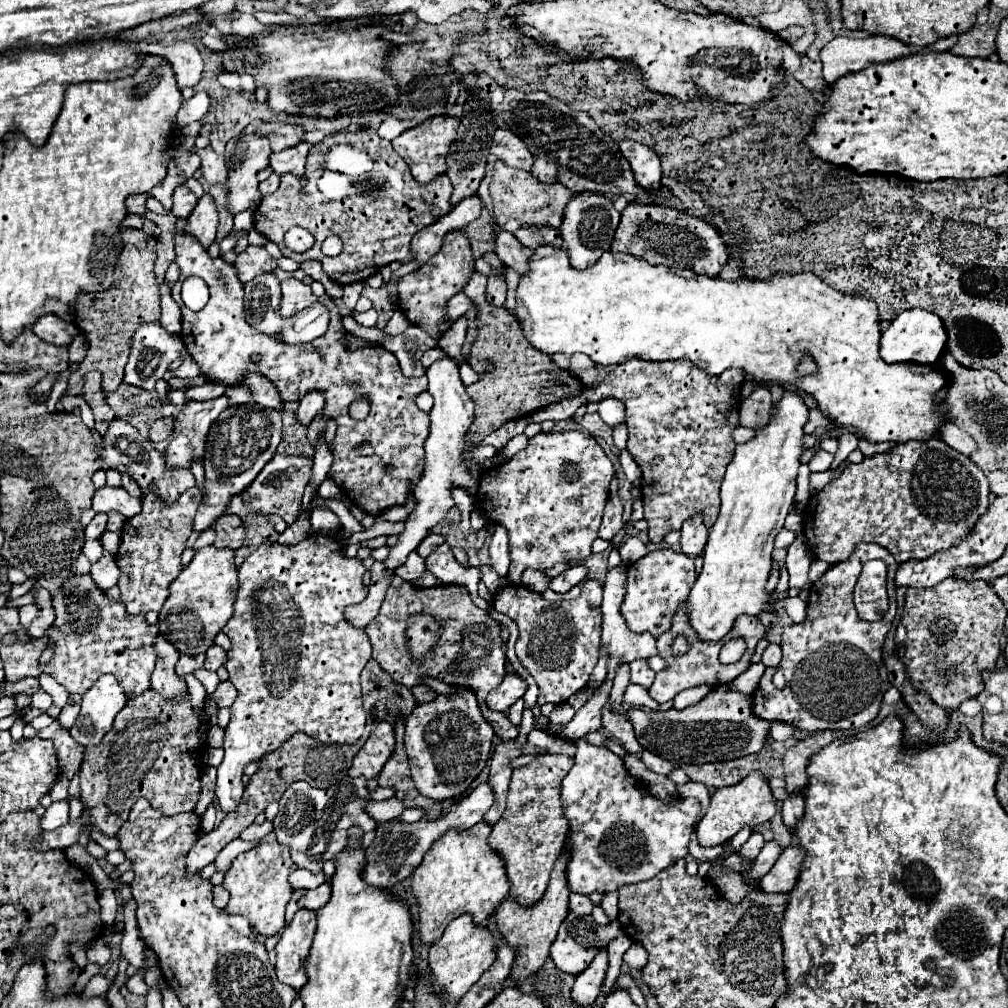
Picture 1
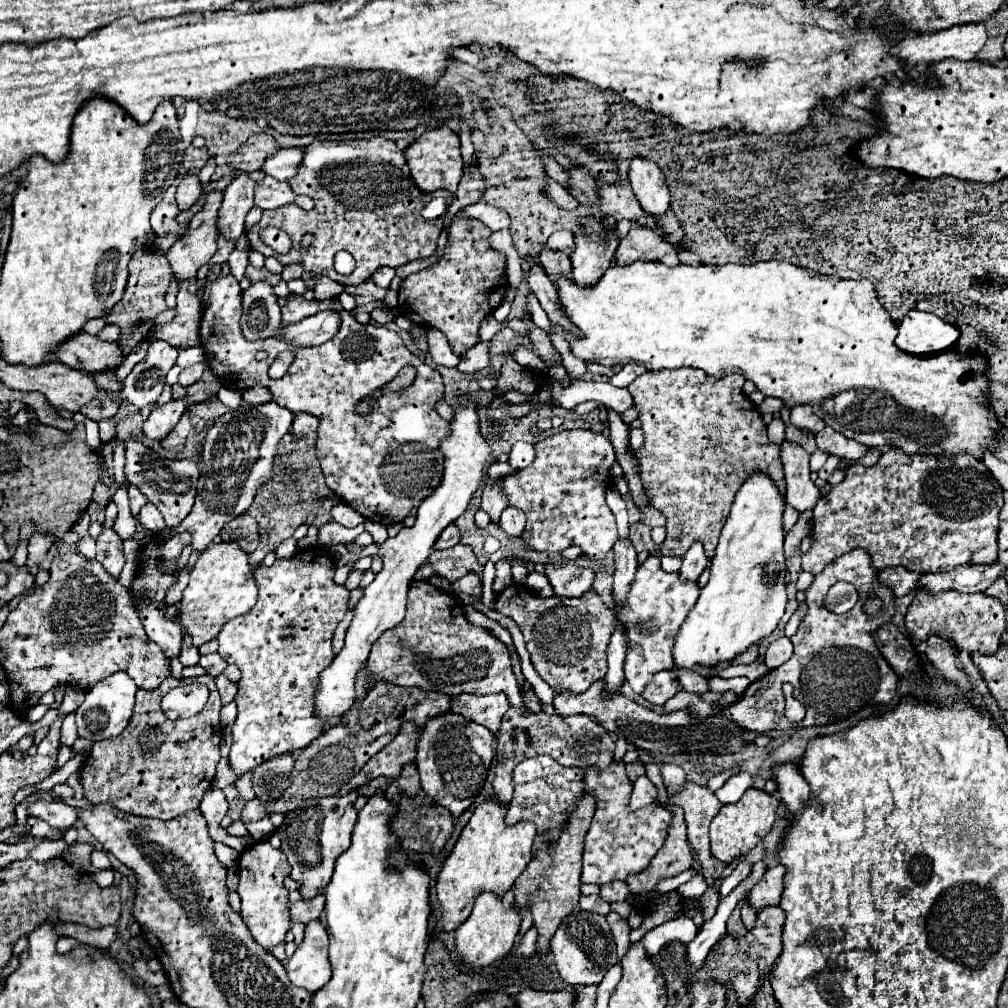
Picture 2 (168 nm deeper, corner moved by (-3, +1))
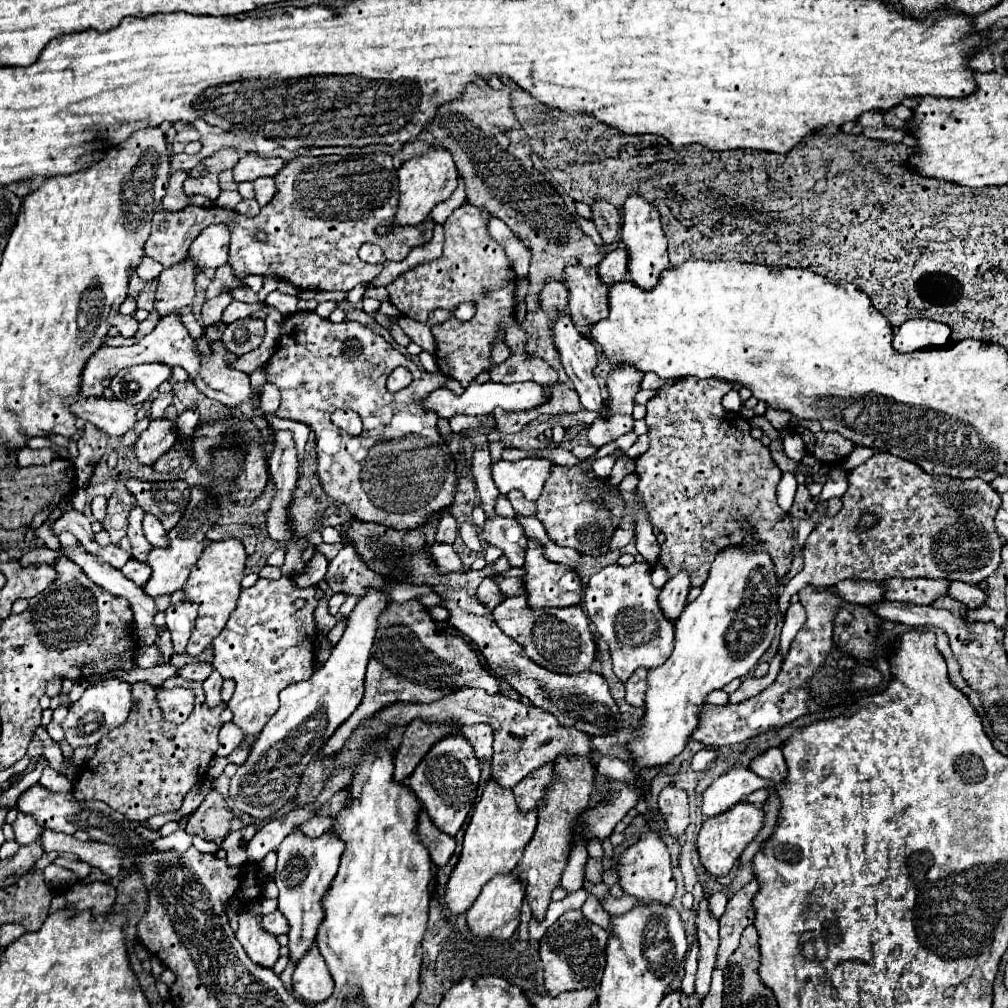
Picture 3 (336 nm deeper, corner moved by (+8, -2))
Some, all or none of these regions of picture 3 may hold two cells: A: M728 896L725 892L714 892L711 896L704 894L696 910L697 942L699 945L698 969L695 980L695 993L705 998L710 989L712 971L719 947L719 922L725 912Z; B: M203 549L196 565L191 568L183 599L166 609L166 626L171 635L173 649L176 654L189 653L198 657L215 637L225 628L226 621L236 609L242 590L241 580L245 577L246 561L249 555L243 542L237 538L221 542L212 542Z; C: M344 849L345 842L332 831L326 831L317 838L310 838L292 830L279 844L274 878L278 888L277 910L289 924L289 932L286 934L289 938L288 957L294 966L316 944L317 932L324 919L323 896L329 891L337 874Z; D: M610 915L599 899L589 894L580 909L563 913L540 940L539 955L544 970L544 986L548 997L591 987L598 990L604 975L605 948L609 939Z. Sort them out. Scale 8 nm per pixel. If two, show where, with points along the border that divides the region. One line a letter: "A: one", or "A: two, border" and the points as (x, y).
A: two, border (710, 896), (707, 899), (707, 911), (717, 920)
B: two, border (184, 597), (188, 598), (197, 607), (194, 625), (185, 647), (186, 652)
C: one
D: two, border (582, 908), (582, 913), (587, 918), (607, 930)

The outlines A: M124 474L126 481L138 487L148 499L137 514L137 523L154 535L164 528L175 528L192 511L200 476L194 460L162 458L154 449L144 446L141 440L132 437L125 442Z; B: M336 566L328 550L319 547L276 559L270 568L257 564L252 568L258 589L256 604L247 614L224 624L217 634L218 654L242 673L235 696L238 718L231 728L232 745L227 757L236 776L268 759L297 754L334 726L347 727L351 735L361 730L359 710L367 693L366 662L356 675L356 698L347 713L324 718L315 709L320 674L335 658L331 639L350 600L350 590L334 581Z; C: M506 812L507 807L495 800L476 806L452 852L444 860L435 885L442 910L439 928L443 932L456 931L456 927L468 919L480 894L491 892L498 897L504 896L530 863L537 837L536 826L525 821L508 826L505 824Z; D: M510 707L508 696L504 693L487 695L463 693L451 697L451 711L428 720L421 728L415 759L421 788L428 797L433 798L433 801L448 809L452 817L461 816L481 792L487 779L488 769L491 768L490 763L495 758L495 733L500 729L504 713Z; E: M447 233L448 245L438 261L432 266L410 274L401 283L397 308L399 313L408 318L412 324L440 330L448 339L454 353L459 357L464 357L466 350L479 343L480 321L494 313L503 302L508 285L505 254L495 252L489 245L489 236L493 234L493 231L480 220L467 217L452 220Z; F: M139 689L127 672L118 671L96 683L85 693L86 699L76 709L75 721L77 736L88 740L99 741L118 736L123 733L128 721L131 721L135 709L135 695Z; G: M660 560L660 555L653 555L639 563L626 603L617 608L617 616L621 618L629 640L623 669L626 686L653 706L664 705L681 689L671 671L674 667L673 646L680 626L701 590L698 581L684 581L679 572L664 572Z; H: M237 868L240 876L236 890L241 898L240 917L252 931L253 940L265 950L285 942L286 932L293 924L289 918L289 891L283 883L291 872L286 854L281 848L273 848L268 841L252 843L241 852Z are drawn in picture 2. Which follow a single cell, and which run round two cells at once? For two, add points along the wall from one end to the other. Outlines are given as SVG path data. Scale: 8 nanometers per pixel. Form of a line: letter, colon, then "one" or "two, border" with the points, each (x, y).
A: two, border (148, 502), (158, 510), (167, 526)
B: one
C: one
D: two, border (451, 711), (460, 713), (472, 721), (485, 725), (494, 733)
E: one
F: one
G: two, border (670, 670), (661, 670), (645, 686), (641, 693)
H: one

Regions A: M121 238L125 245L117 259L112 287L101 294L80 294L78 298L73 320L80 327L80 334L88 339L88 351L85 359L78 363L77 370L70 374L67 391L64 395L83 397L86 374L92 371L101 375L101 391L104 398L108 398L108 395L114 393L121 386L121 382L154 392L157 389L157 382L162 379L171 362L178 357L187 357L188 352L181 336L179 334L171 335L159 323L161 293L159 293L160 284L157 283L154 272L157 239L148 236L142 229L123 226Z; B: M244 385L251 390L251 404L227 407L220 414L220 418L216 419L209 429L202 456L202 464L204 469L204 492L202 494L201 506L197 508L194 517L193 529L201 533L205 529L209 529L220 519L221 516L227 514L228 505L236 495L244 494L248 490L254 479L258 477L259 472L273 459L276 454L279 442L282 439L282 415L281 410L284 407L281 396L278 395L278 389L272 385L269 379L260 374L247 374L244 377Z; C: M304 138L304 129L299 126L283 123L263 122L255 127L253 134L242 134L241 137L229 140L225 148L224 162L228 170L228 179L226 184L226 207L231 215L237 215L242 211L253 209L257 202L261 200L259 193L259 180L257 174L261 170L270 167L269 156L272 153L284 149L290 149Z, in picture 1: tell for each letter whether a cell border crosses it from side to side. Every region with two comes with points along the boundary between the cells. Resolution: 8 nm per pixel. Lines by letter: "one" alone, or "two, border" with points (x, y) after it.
A: two, border (158, 320), (144, 323), (132, 335), (128, 358), (123, 369), (123, 381)
B: two, border (251, 403), (257, 403), (261, 407), (276, 408), (280, 411)
C: two, border (253, 134), (265, 137), (272, 152)

